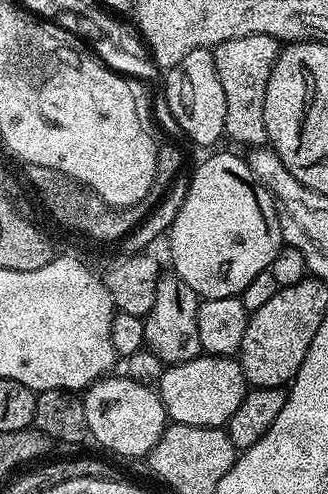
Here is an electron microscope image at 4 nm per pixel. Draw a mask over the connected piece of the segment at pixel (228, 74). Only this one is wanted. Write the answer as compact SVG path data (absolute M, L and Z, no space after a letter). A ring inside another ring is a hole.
M259 34L258 36L238 36L234 40L226 40L212 50L214 68L218 68L218 80L222 80L222 92L226 92L226 124L224 133L230 139L241 142L244 148L263 146L268 141L264 127L264 109L266 108L266 84L270 80L270 72L278 60L282 46L274 36Z

